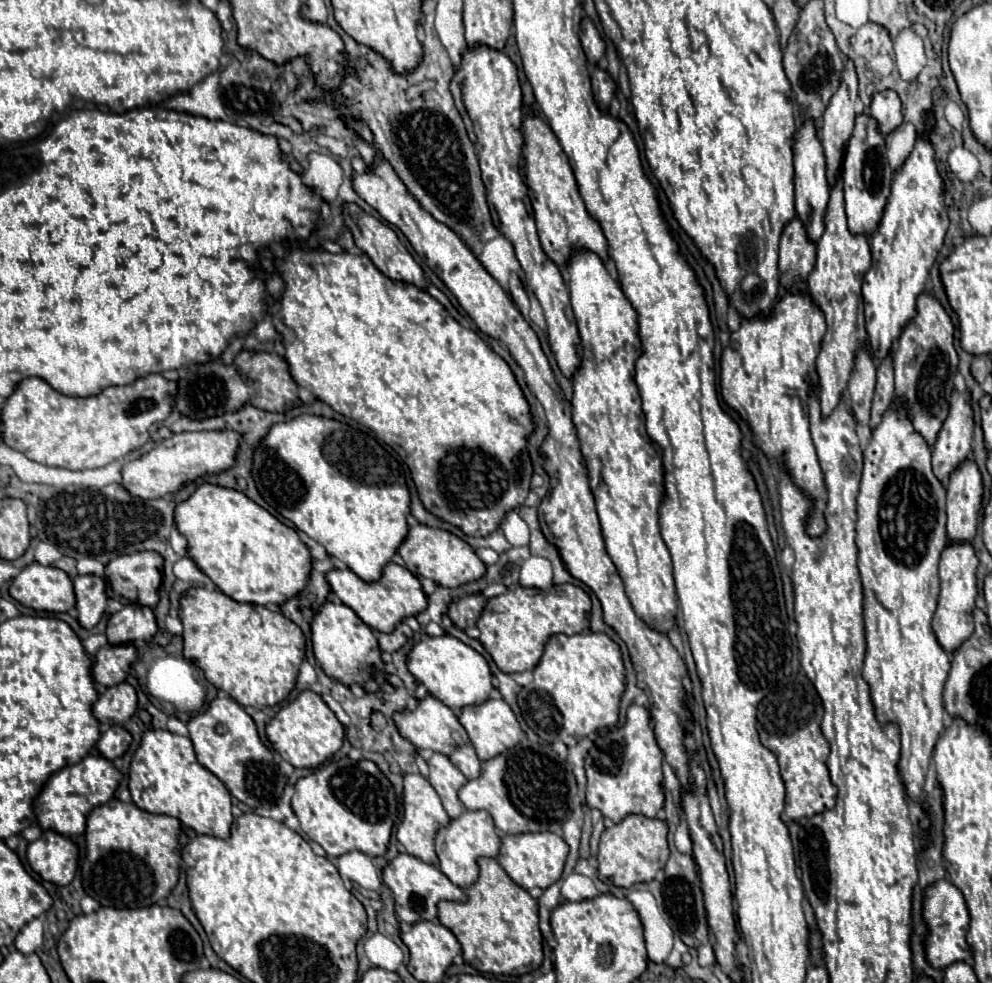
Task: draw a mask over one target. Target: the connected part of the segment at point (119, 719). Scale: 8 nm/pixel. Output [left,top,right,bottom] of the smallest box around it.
[93,682,137,724]

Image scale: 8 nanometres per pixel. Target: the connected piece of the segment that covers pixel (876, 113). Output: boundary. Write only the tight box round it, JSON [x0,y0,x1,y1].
[867,90,903,136]

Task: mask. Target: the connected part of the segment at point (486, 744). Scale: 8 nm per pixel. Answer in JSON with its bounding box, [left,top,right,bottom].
[459,700,525,760]

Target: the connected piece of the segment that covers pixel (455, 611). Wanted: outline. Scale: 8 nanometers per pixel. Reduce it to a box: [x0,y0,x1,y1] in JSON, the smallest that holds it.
[447,594,487,630]

